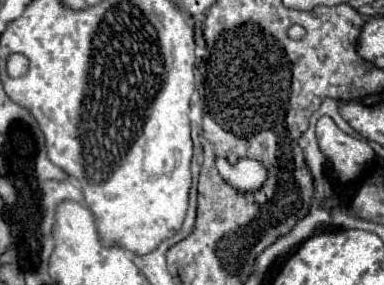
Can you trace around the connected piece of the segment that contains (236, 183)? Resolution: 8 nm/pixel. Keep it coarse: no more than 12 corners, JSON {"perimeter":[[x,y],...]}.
{"perimeter":[[216,157],[220,177],[240,193],[256,191],[268,177],[256,159],[228,163]]}

